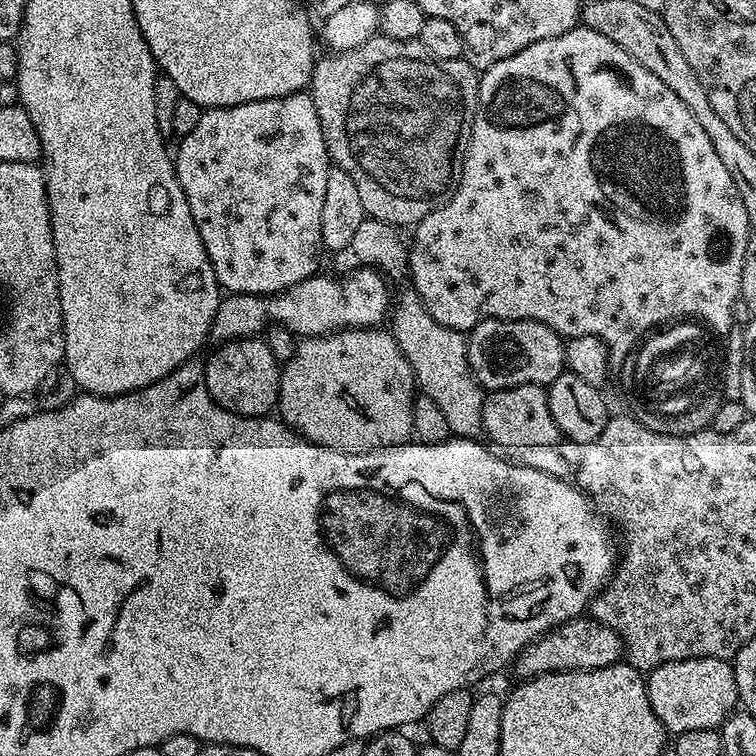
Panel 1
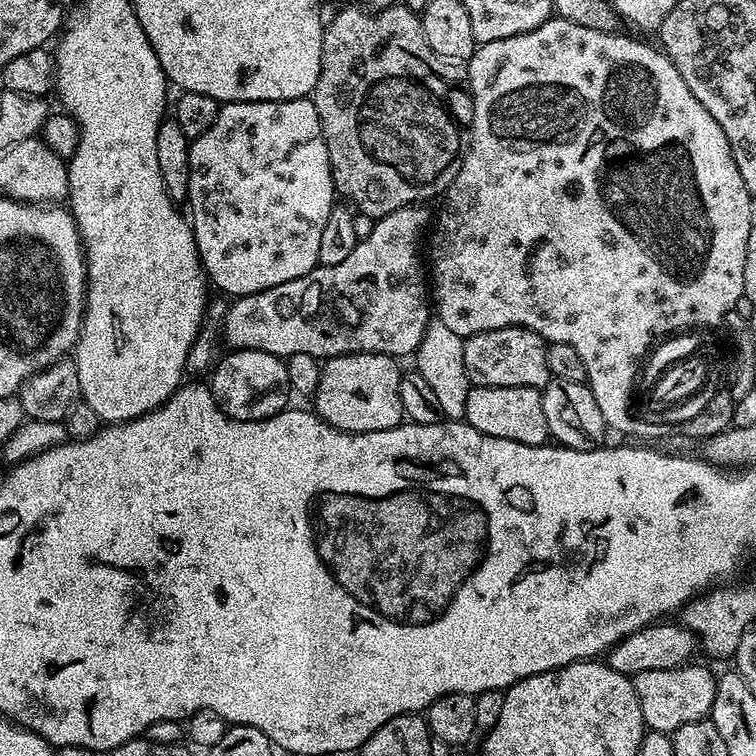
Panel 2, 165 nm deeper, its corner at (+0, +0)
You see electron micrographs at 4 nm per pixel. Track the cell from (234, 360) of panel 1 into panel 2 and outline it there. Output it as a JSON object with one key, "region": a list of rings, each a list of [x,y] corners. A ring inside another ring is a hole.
{"region":[[[237,348],[227,354],[229,356],[221,355],[216,360],[210,372],[210,376],[212,376],[210,394],[216,400],[217,408],[235,420],[265,420],[271,416],[277,416],[289,407],[290,389],[286,378],[286,366],[281,357],[275,356],[271,350],[263,348]]]}

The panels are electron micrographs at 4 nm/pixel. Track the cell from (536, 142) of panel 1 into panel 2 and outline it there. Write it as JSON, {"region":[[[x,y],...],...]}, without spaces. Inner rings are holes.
{"region":[[[553,18],[538,26],[538,30],[479,45],[476,53],[466,61],[468,91],[472,94],[470,139],[462,170],[458,170],[458,178],[454,178],[443,197],[444,209],[437,220],[435,217],[426,244],[430,300],[434,305],[435,319],[440,320],[442,326],[454,330],[454,334],[465,338],[486,330],[529,328],[548,344],[566,342],[566,346],[574,346],[574,350],[578,350],[578,358],[582,358],[582,366],[586,366],[586,383],[594,394],[594,402],[598,402],[598,410],[602,410],[605,425],[611,431],[613,428],[628,436],[664,436],[670,432],[669,425],[651,424],[643,415],[635,416],[631,412],[642,365],[661,338],[681,330],[707,329],[707,324],[716,324],[719,320],[721,323],[735,309],[738,298],[744,294],[746,242],[754,222],[754,197],[746,190],[742,174],[738,174],[738,166],[732,157],[730,142],[726,142],[726,134],[722,134],[722,126],[718,126],[710,110],[706,110],[706,106],[690,94],[690,86],[682,82],[682,74],[678,74],[674,62],[670,62],[659,47],[651,48],[632,36],[620,35],[590,30],[587,26],[574,26],[574,22]]]}

